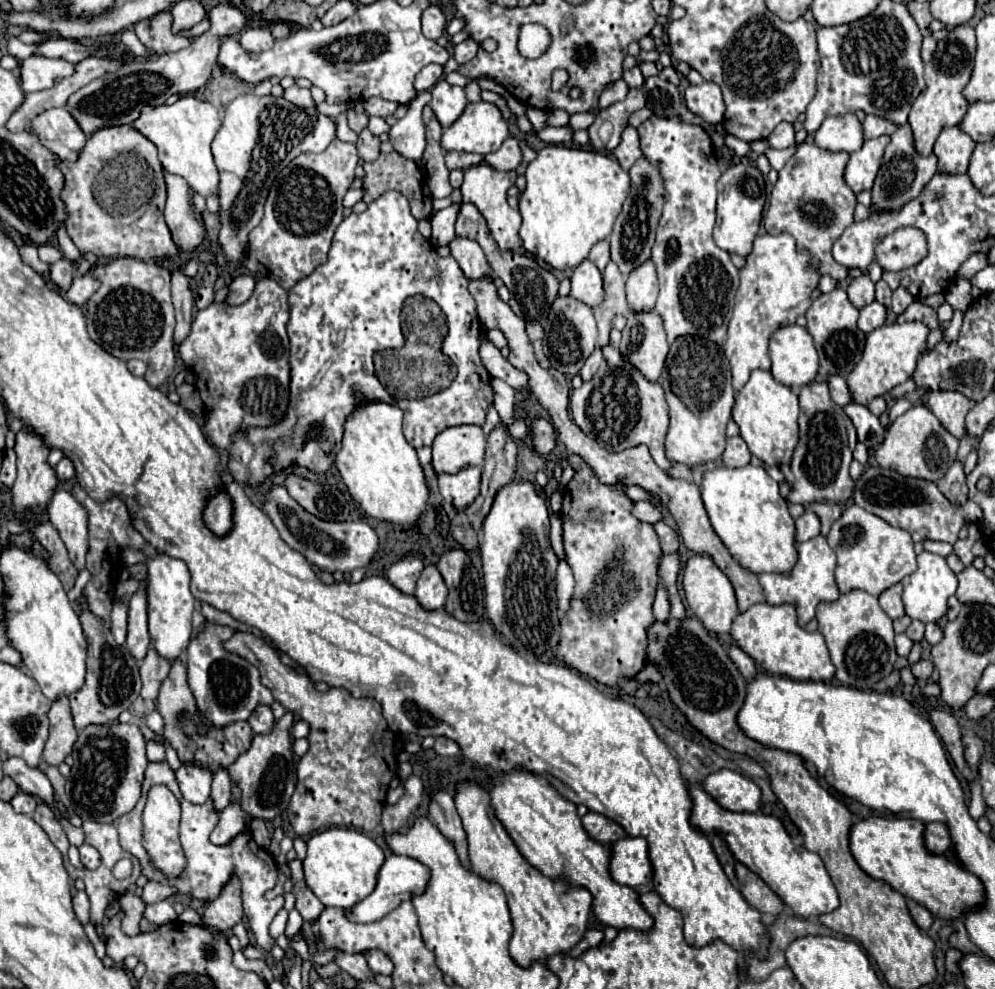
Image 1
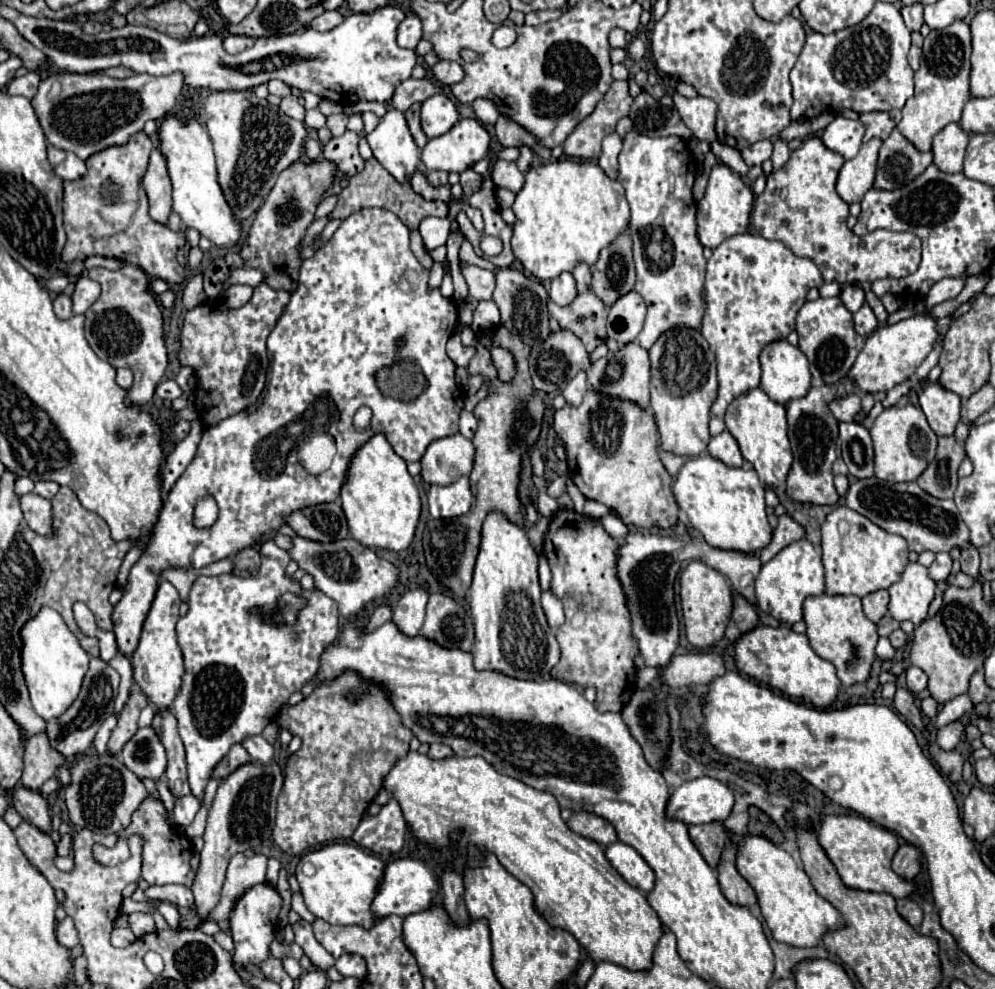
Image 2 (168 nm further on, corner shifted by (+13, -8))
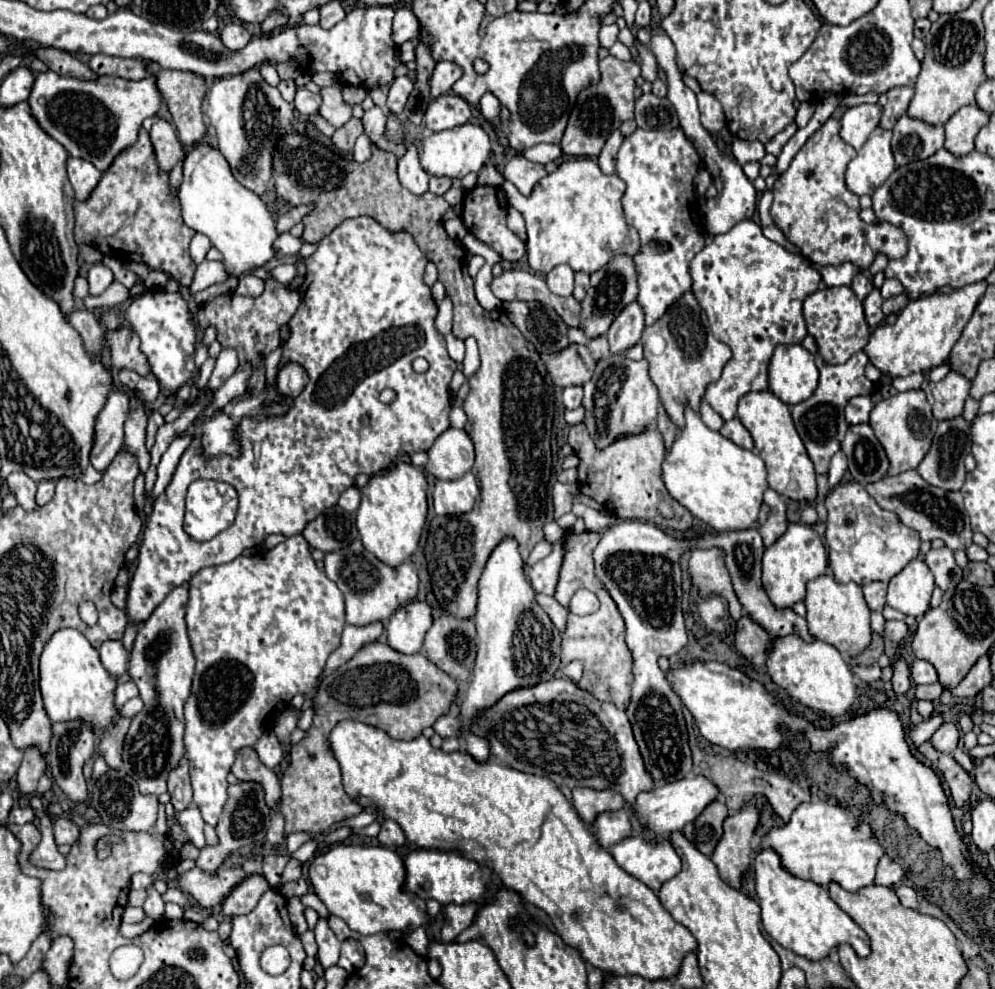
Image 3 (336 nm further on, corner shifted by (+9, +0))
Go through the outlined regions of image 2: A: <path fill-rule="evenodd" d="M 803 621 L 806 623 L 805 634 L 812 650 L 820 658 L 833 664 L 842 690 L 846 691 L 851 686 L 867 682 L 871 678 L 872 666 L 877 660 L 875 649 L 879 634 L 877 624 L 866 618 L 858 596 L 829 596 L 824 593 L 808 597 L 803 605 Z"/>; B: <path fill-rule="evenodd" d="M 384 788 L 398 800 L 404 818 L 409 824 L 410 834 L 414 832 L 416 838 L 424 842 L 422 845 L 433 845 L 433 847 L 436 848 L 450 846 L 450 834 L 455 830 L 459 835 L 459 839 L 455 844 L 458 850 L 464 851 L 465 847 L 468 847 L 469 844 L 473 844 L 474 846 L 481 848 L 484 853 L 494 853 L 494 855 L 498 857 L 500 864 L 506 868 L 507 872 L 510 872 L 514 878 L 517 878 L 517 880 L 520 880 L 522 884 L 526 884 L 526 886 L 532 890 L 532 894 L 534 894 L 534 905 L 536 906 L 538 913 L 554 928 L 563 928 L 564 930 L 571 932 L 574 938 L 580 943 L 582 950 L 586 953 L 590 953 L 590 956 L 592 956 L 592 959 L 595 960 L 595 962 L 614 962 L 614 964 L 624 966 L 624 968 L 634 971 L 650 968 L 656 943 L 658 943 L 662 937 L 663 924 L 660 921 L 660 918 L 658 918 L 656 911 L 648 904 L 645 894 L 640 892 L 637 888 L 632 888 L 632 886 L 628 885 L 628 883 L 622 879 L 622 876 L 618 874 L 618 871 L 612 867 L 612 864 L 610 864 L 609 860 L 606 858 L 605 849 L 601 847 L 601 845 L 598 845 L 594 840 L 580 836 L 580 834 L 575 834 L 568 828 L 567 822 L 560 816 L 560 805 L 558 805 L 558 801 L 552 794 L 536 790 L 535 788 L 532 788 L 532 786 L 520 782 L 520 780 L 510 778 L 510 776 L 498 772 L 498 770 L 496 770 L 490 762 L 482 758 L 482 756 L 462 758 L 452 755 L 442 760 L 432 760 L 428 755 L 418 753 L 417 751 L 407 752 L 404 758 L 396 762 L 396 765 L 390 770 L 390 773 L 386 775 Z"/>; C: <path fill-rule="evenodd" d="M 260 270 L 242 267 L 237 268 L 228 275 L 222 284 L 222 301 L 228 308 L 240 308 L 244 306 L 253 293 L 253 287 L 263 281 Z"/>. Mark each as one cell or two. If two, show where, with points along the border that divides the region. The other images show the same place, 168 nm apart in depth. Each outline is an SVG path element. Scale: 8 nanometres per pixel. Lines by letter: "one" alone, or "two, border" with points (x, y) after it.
A: one
B: one
C: two, border (253, 286), (238, 283), (230, 285), (223, 291)

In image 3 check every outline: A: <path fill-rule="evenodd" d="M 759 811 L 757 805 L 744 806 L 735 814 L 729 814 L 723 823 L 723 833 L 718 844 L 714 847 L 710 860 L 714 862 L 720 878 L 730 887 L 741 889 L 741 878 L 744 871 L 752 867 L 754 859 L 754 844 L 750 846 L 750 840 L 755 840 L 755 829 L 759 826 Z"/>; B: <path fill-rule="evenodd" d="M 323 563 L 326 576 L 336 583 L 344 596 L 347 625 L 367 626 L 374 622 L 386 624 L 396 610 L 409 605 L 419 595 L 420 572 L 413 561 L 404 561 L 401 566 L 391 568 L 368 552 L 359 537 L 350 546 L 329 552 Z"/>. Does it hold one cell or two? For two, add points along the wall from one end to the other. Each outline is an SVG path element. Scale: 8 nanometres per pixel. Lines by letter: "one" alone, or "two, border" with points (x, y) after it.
A: one
B: one

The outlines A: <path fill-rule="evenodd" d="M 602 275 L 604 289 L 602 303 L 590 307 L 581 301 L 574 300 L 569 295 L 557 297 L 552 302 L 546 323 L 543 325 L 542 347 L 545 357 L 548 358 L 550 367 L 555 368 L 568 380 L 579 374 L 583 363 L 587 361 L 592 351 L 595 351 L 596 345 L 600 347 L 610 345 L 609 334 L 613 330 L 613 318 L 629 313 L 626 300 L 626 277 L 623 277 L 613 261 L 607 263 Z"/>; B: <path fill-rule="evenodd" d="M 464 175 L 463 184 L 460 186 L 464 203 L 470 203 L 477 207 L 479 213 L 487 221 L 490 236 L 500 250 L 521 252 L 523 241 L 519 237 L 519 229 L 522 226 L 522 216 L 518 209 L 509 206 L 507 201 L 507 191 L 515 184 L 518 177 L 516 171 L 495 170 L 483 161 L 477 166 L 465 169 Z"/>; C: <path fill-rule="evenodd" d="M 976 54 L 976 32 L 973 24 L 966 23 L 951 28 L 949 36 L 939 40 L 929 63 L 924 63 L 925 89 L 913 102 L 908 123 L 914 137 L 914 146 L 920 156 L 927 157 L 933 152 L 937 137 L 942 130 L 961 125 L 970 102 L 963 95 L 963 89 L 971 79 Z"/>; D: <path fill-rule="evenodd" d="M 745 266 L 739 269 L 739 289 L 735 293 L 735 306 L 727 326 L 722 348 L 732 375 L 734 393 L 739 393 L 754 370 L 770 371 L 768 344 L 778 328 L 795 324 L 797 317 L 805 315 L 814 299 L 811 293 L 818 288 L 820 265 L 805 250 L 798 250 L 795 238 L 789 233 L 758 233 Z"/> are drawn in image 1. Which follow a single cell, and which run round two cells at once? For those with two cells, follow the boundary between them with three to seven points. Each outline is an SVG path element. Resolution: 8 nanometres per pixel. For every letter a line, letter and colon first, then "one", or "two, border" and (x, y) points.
A: two, border (591, 307), (590, 310), (597, 326), (597, 344)
B: one
C: one
D: one

